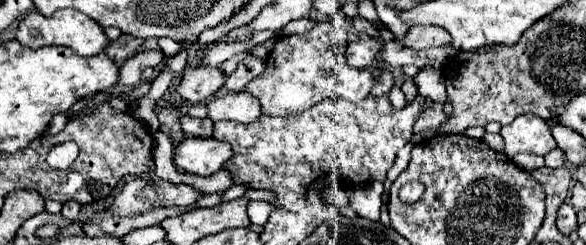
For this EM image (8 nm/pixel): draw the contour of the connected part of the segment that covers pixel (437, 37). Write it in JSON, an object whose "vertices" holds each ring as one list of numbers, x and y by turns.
{"vertices":[[426,26,426,28,410,28,410,32,404,38,396,38,402,46,408,48,432,48,432,46,444,46,450,44,450,34,442,32,442,28]]}

